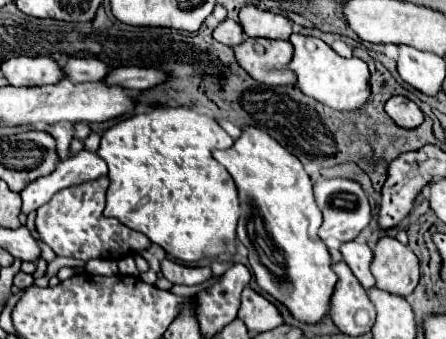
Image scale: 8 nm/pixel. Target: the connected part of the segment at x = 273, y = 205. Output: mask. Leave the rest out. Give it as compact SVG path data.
M253 125L241 127L239 139L213 157L229 171L237 185L241 203L237 237L249 249L249 263L259 287L281 301L299 321L321 321L329 309L337 275L331 269L331 255L317 235L321 211L315 205L313 183L301 161L267 131Z

